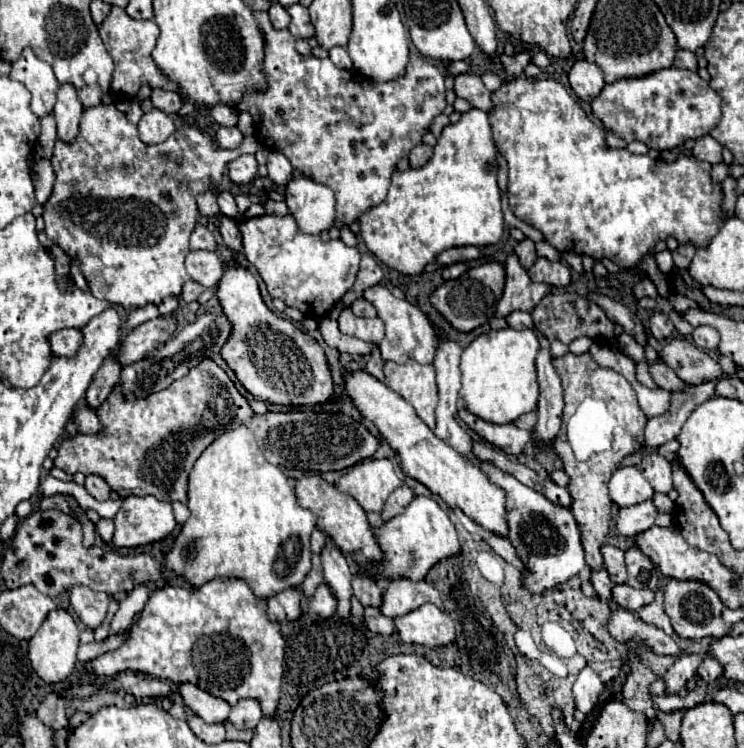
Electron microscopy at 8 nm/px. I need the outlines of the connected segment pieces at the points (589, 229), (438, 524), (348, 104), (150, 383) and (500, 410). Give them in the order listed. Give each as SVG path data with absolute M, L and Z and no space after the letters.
M513 80L513 82L505 84L499 92L495 92L493 104L495 104L495 110L489 114L491 128L493 128L493 140L495 140L497 148L499 148L499 152L505 156L507 164L509 164L509 184L507 184L509 208L519 220L523 220L529 226L541 230L545 240L553 248L565 250L565 252L587 254L593 260L609 258L615 264L619 264L621 268L629 268L631 272L639 272L635 264L641 260L643 254L653 252L653 248L655 248L655 244L659 240L675 236L679 242L693 242L695 246L707 246L707 242L717 234L719 226L725 222L725 218L719 214L719 208L721 208L721 202L723 202L723 190L721 190L721 186L713 184L711 178L709 178L711 164L695 160L695 158L689 158L689 156L681 156L681 158L677 158L677 162L669 164L669 162L663 162L663 160L659 162L659 160L655 160L651 156L631 154L627 148L609 148L607 142L605 142L605 128L597 120L593 120L579 106L579 102L569 96L569 92L557 80Z
M415 496L403 514L391 518L381 528L373 528L373 534L381 544L381 550L385 552L385 562L381 566L373 566L369 570L369 576L383 576L383 578L407 576L411 580L423 580L433 564L437 564L441 558L459 552L457 532L449 516L439 508L435 500L425 496Z
M253 12L257 26L265 38L265 56L261 70L267 78L265 90L249 90L233 108L249 112L257 128L257 140L267 150L283 152L295 170L303 176L329 186L337 200L337 220L343 224L355 222L369 208L381 204L387 196L391 172L395 164L409 156L411 148L421 144L421 136L429 130L431 120L443 112L445 102L445 74L429 60L409 54L409 66L401 78L389 82L365 82L349 70L339 70L329 58L305 58L295 50L295 36L289 30L275 30L267 12Z
M201 314L201 316L197 316L195 322L187 324L167 344L163 344L163 348L159 348L157 354L153 354L151 358L143 358L139 362L123 366L121 380L119 380L123 394L129 400L135 400L135 398L145 398L153 392L165 390L171 382L189 374L189 370L195 368L197 364L201 364L205 358L211 358L217 352L221 352L221 348L229 340L231 330L233 330L231 322L225 318L225 314Z
M489 330L477 336L461 354L461 390L465 408L493 424L509 424L515 418L533 412L539 398L539 382L535 358L539 354L539 338L535 330Z

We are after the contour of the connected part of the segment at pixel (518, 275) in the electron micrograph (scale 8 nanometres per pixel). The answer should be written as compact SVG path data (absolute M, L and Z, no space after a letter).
M515 254L507 256L505 272L507 272L507 282L495 314L499 318L505 318L515 310L531 312L535 304L549 292L549 286L537 284L527 276L527 270L519 264L519 258Z

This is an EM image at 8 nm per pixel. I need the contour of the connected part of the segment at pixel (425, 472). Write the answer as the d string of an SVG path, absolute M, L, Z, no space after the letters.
M365 370L349 374L345 390L357 410L375 424L381 438L389 442L389 446L395 450L401 470L407 476L419 480L433 494L441 496L441 500L445 500L449 508L459 508L465 516L475 520L487 532L505 536L505 530L509 530L505 518L505 490L493 486L493 482L489 482L489 478L485 478L485 474L481 474L481 470L477 470L473 462L465 462L465 458L461 458L457 450L441 442L441 438L437 438L429 430L429 426L415 414L409 402L405 402L399 394L395 394L389 386L385 386Z

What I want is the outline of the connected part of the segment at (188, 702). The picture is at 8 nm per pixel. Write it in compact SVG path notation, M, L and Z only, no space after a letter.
M183 682L183 684L179 684L179 694L181 694L185 706L191 708L199 718L203 718L209 724L225 722L229 716L231 706L223 698L215 698L209 692L201 690L199 686Z

